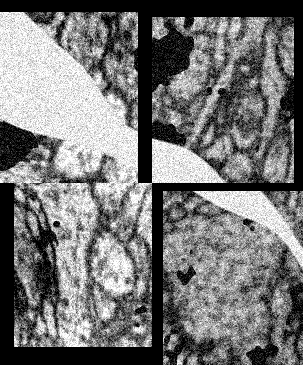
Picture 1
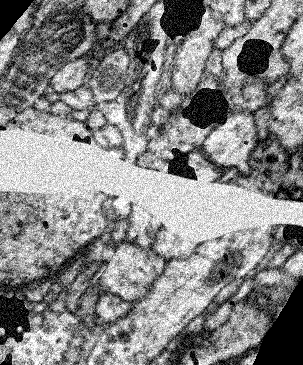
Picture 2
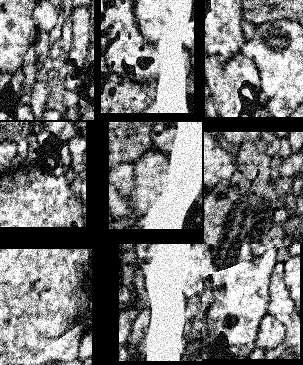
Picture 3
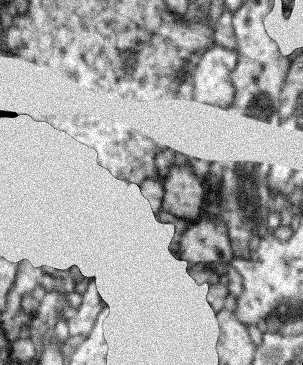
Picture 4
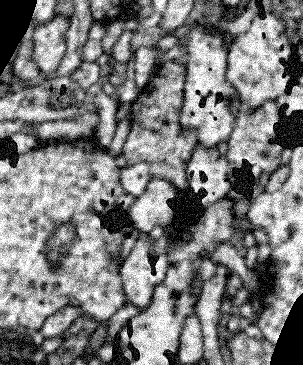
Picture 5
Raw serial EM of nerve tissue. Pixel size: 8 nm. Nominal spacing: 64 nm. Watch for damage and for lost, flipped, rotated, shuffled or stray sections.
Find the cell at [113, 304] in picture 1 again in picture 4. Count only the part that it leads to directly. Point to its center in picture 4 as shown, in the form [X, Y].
[225, 36]

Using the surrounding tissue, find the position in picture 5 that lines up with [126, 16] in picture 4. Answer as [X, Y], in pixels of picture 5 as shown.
[34, 274]

